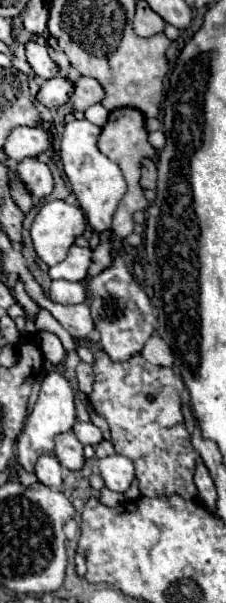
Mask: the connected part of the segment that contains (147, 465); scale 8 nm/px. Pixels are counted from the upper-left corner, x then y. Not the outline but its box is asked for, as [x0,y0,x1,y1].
[89,355,199,499]

